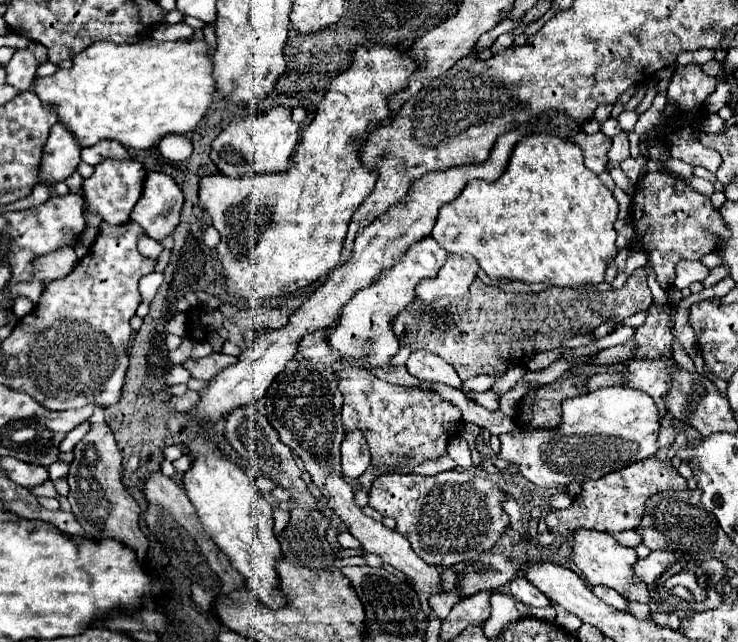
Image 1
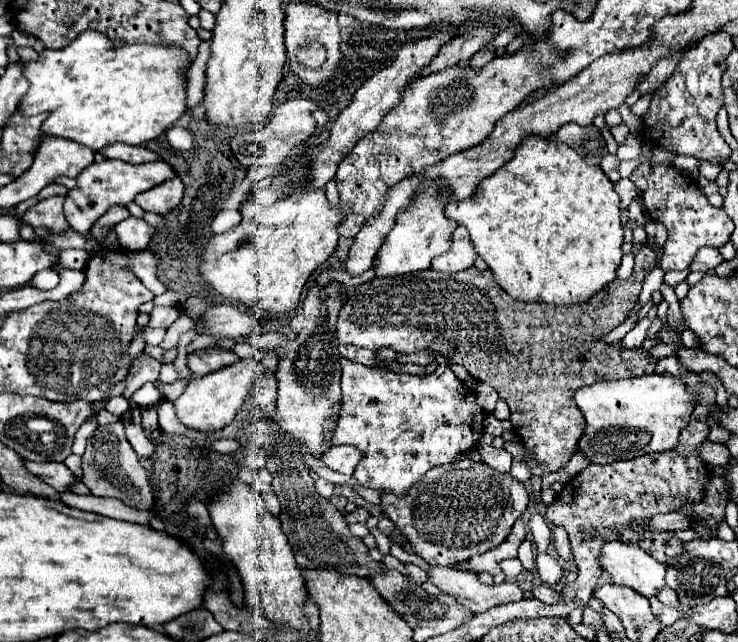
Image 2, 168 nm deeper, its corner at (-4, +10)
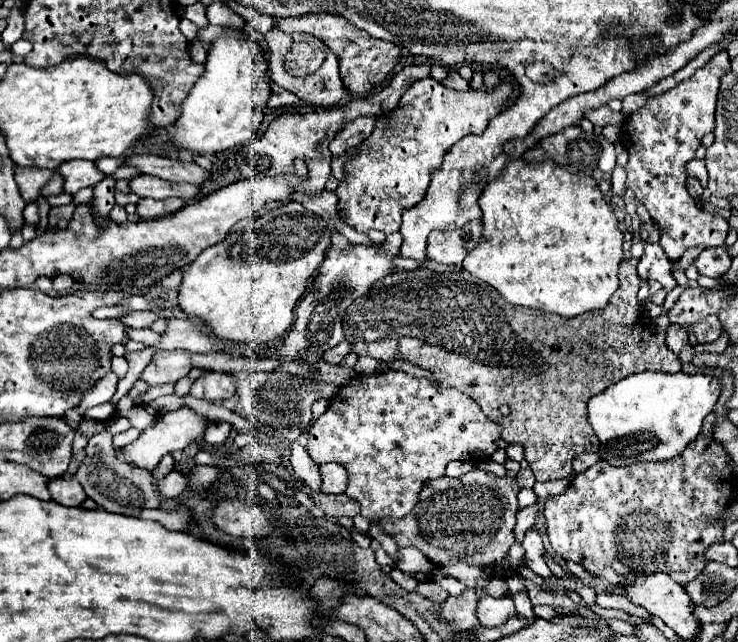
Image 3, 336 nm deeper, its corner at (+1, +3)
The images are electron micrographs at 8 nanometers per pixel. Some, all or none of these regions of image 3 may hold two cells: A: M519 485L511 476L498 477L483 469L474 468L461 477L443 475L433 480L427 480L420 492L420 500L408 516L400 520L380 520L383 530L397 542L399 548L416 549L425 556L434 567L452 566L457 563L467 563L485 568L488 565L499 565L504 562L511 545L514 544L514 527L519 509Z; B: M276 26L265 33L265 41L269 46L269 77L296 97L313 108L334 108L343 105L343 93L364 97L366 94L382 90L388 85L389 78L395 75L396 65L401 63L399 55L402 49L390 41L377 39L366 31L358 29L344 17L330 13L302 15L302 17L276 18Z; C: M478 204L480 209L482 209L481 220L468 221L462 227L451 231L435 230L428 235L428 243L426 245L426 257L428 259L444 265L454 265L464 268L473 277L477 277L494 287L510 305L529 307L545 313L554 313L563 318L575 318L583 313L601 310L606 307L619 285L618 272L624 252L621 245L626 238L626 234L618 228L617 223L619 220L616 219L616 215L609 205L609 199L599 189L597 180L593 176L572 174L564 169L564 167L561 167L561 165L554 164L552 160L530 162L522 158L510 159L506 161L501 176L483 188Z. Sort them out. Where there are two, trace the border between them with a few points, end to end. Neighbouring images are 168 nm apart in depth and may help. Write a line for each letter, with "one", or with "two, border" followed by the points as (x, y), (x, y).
A: one
B: two, border (276, 26), (285, 32), (307, 32), (320, 38), (337, 57), (340, 79), (347, 92)
C: two, border (481, 220), (480, 241), (464, 257), (461, 266)

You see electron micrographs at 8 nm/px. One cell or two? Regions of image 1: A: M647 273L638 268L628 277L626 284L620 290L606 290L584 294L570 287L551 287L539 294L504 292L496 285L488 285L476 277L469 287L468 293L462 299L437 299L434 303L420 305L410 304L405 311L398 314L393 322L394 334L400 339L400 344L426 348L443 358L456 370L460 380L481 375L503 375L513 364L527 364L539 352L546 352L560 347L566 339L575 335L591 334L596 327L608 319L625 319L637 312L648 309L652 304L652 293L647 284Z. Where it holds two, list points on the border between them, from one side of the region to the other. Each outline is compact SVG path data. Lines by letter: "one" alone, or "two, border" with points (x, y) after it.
A: one

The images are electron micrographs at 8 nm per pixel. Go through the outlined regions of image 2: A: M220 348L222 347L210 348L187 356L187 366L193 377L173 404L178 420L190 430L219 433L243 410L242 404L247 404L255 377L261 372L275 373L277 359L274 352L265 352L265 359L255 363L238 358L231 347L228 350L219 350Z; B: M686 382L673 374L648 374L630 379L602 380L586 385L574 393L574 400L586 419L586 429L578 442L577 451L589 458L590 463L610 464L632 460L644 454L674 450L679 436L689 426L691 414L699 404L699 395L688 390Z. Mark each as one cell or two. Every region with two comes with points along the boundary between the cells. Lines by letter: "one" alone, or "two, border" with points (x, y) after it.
A: two, border (241, 359), (225, 368), (217, 369), (199, 377), (193, 377)
B: one

